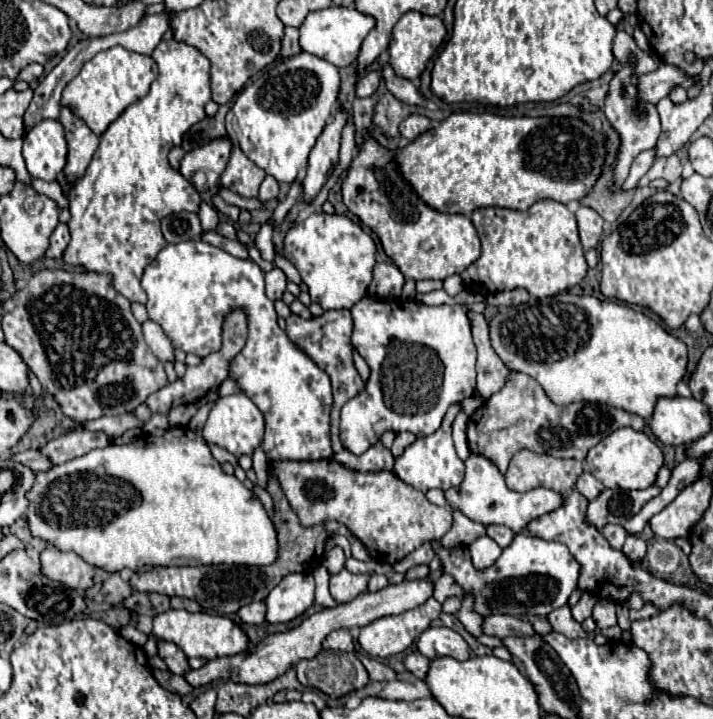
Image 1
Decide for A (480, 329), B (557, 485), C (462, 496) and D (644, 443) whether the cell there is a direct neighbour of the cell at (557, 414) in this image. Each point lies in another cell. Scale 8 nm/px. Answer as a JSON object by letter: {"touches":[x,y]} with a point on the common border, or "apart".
{"A":{"touches":[499,388]},"B":{"touches":[541,453]},"C":{"touches":[489,460]},"D":{"touches":[610,434]}}

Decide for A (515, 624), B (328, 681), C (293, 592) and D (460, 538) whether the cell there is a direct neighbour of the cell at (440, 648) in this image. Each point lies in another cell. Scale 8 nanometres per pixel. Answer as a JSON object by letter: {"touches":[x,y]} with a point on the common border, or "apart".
{"A":"apart","B":"apart","C":"apart","D":"apart"}

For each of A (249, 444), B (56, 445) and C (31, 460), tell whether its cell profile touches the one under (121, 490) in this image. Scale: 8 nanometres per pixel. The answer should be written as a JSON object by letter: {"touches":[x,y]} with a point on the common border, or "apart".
{"A":{"touches":[203,437]},"B":{"touches":[83,454]},"C":{"touches":[45,470]}}

